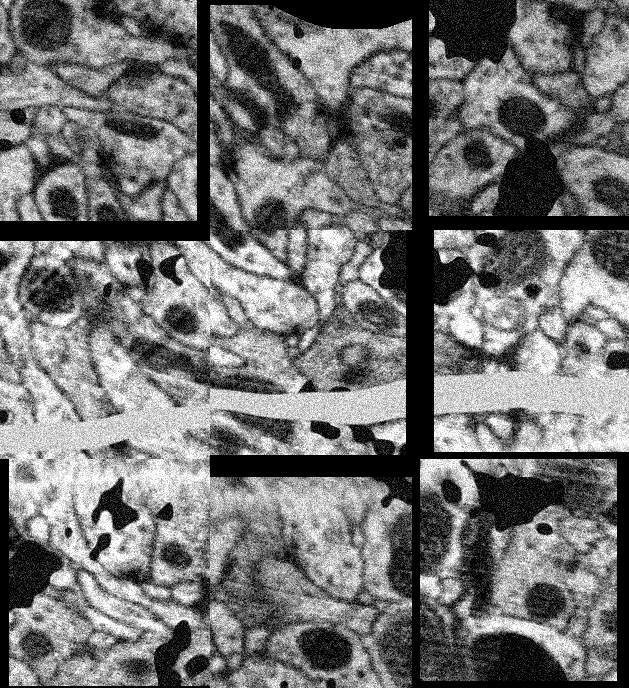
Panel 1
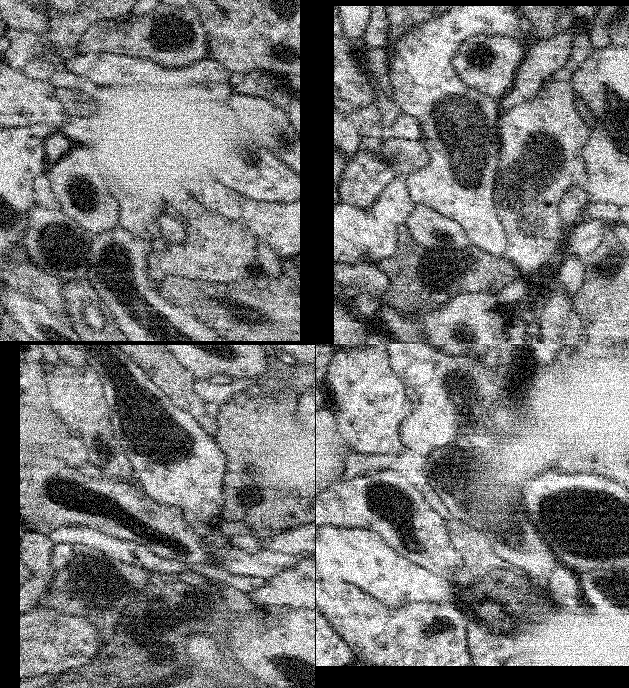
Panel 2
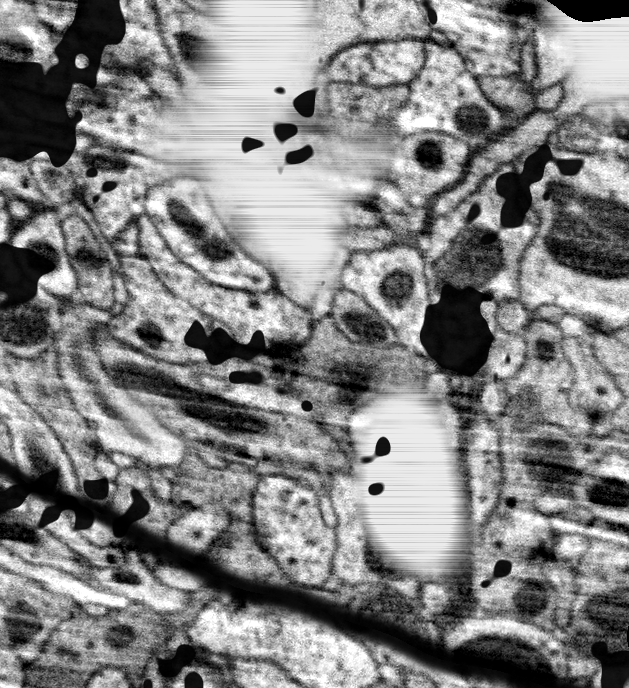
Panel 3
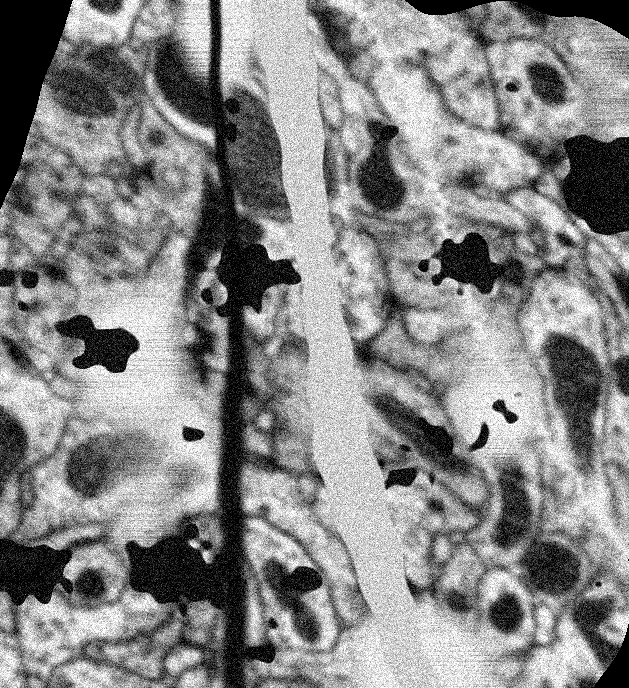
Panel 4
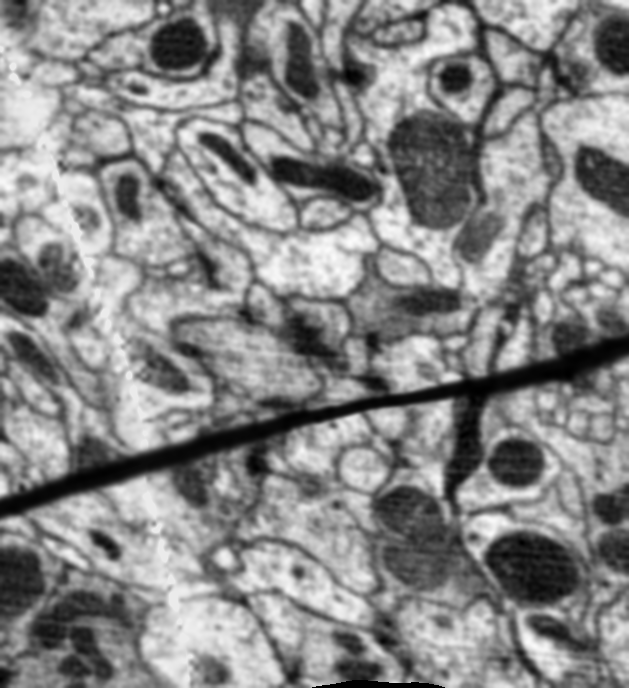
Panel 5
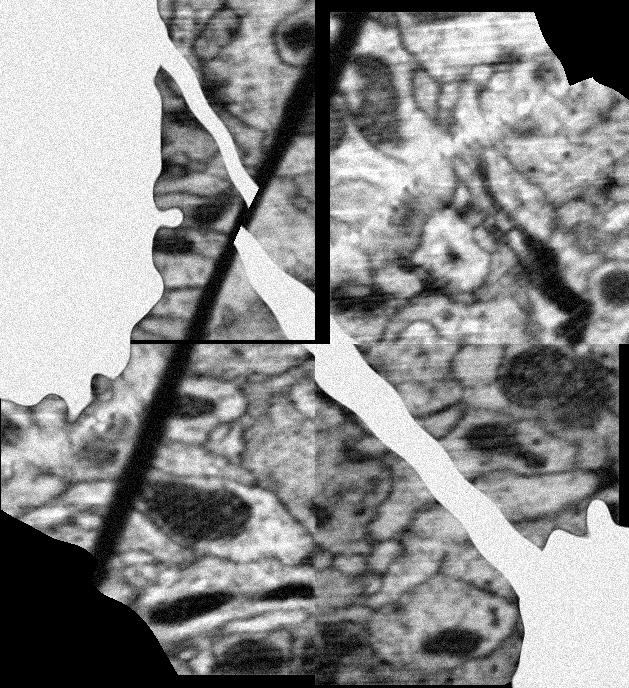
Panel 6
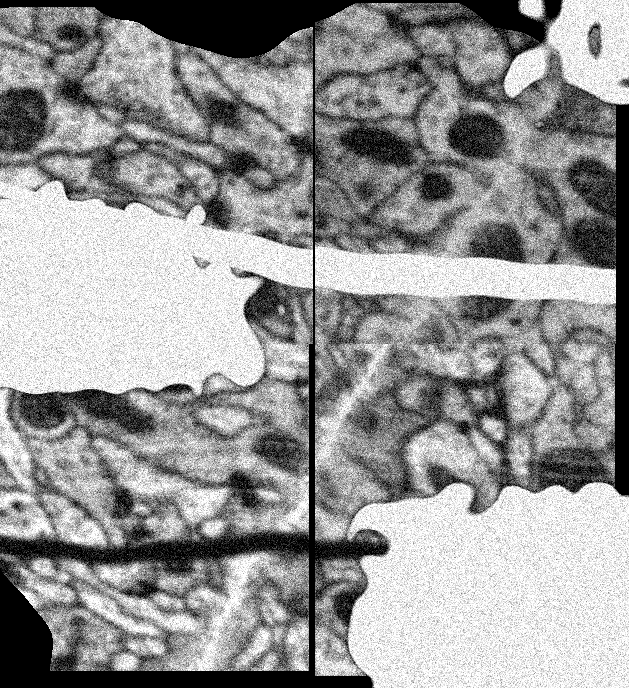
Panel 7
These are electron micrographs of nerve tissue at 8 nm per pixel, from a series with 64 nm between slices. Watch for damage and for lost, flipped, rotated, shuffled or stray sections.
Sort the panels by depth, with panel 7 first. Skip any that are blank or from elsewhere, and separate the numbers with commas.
7, 1, 3, 4, 2, 6, 5

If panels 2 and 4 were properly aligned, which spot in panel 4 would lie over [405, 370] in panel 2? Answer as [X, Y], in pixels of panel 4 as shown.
[273, 304]

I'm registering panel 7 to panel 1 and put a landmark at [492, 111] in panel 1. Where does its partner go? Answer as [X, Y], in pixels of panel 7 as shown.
[444, 137]

